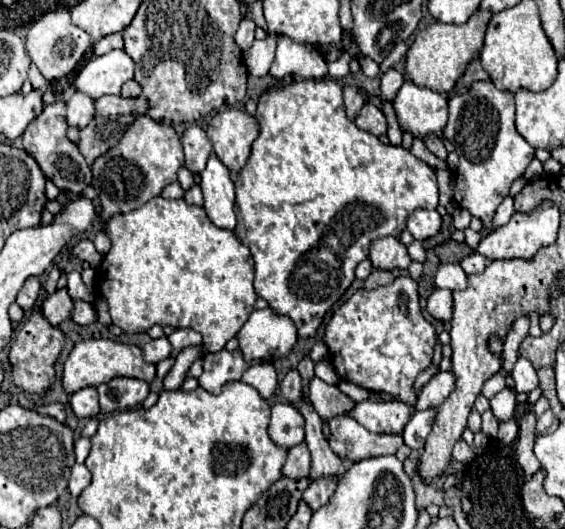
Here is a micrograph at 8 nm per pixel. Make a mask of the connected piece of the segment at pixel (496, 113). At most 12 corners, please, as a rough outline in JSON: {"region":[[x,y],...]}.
{"region":[[491,80],[449,98],[455,202],[485,226],[535,150]]}

